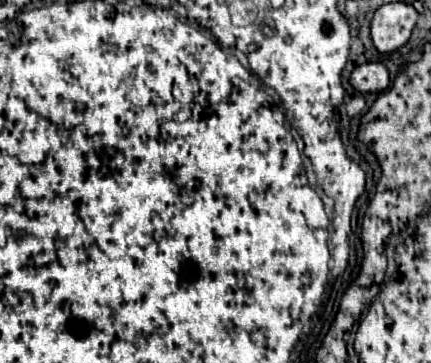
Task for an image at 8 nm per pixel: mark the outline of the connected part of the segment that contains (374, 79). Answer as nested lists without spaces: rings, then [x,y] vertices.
[[[380,62],[360,64],[350,74],[350,84],[358,92],[384,92],[390,84],[388,70]]]

